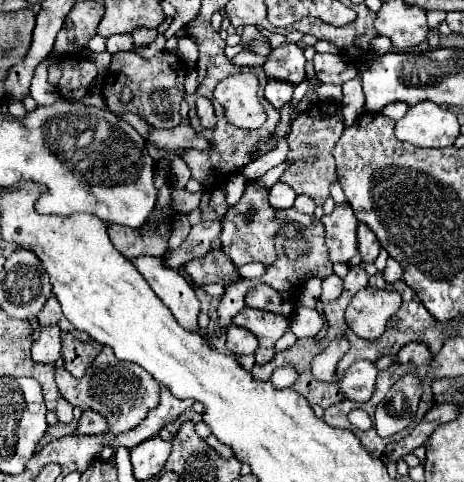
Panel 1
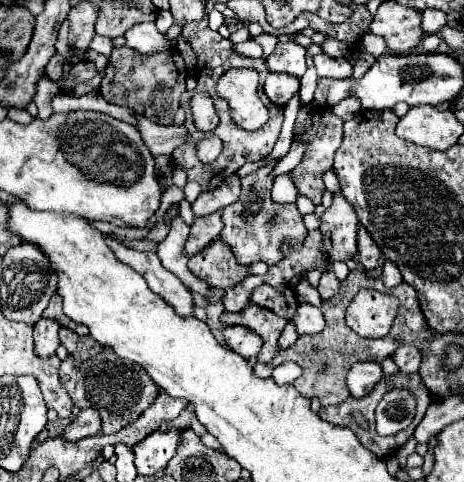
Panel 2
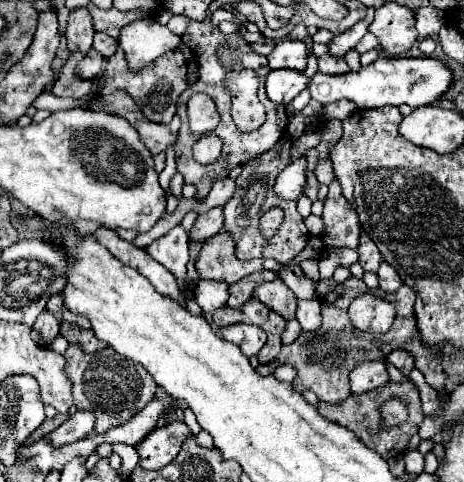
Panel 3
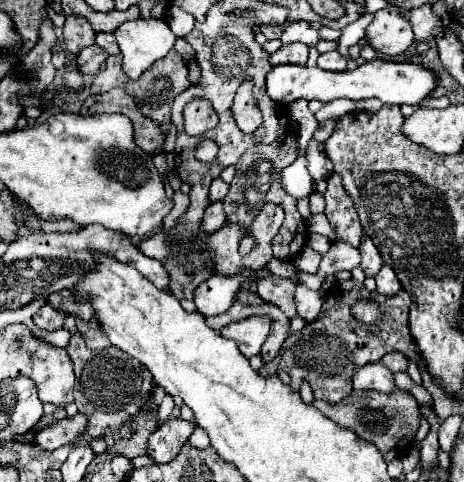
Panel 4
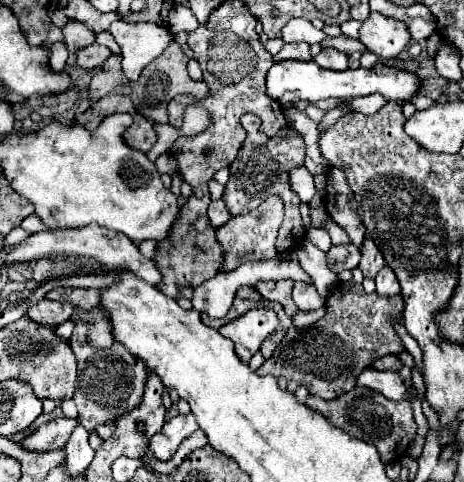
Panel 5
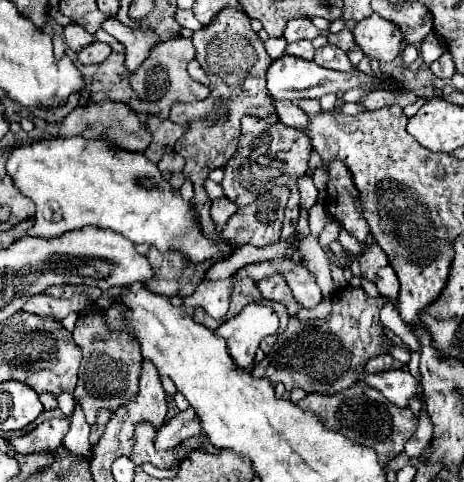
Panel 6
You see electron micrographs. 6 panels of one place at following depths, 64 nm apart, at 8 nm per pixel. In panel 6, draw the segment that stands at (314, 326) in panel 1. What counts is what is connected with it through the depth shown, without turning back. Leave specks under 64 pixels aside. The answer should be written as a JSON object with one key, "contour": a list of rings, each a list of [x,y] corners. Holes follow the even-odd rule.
{"contour":[[[298,260],[290,272],[282,272],[286,278],[288,286],[292,288],[294,298],[304,306],[304,308],[314,308],[320,300],[320,286],[316,284],[316,276],[306,268],[304,260]]]}

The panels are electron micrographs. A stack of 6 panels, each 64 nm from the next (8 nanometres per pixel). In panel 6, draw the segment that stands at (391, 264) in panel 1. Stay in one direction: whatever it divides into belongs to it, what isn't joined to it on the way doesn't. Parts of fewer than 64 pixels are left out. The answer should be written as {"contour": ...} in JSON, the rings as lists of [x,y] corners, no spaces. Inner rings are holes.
{"contour":[[[384,266],[384,268],[380,268],[376,286],[378,286],[378,290],[380,290],[380,294],[382,294],[384,298],[396,302],[396,298],[398,298],[398,288],[400,288],[400,286],[398,286],[396,272],[394,272],[392,266]]]}

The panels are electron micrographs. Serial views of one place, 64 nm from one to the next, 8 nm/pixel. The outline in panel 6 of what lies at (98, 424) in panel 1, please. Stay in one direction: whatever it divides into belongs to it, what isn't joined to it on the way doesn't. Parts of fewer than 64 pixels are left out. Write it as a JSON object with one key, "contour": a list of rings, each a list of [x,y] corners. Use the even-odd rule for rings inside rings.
{"contour":[[[52,418],[48,422],[38,424],[32,432],[26,432],[22,436],[6,438],[8,444],[18,454],[32,454],[32,452],[54,452],[64,440],[68,432],[68,420],[66,418]]]}

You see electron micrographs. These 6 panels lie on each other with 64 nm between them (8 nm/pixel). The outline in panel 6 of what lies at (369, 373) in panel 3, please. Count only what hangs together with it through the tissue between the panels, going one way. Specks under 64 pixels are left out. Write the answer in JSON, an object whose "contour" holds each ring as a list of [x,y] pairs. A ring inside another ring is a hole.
{"contour":[[[388,370],[388,372],[374,374],[374,376],[366,376],[364,380],[368,386],[380,390],[392,404],[396,404],[400,408],[408,408],[412,398],[416,398],[424,408],[422,382],[418,382],[406,370]]]}

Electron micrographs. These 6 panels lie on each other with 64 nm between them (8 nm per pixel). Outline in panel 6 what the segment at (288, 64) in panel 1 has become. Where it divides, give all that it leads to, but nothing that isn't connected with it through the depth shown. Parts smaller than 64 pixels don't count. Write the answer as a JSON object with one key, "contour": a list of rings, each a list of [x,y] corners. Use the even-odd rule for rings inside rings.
{"contour":[[[298,40],[298,42],[288,44],[286,54],[292,54],[292,56],[298,56],[298,58],[312,60],[312,58],[314,58],[314,46],[312,46],[310,40]]]}

